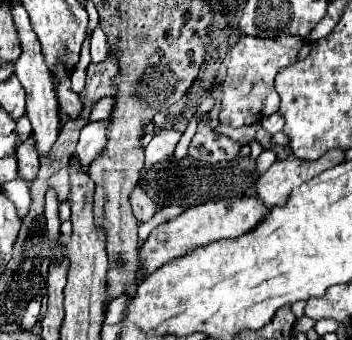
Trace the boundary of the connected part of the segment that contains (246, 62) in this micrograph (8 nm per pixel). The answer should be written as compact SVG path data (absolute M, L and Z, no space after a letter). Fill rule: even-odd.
M281 36L281 38L241 38L229 52L227 76L223 80L223 100L221 100L221 124L239 128L255 124L265 116L271 116L279 110L279 94L273 86L275 76L291 66L297 60L297 52L303 46L303 38Z

